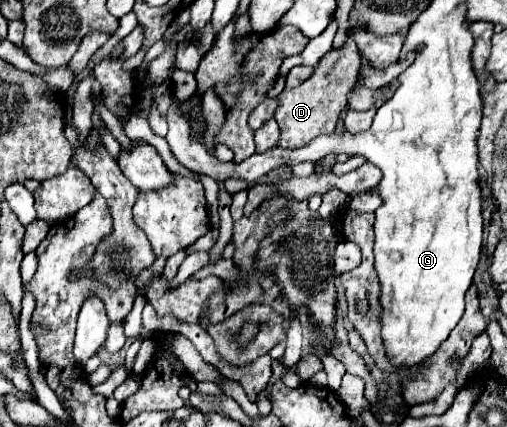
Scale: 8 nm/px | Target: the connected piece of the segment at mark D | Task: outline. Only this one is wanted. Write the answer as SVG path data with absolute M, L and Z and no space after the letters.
M352 37L340 49L330 49L314 67L314 73L296 89L284 89L280 93L280 107L274 115L280 127L280 147L304 147L318 135L330 135L336 131L340 115L348 107L348 93L358 83L361 56Z

